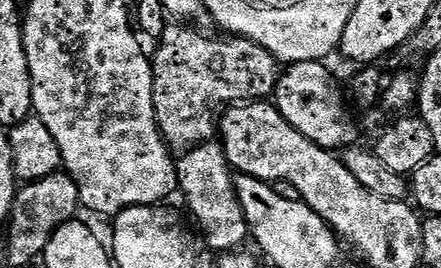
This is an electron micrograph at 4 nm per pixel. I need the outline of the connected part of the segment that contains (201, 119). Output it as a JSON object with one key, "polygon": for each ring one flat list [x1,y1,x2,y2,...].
{"polygon":[[169,24,158,39,156,55,150,58,156,126,176,152,193,150,209,141,217,133,218,111,225,104,271,99,282,73,274,55,249,38,232,36,223,42,204,34,188,24]]}

